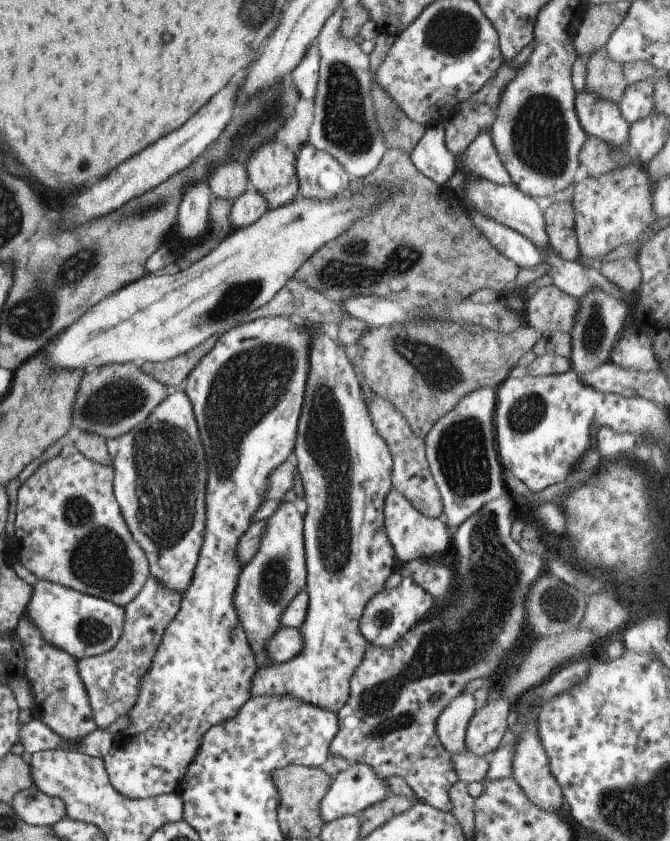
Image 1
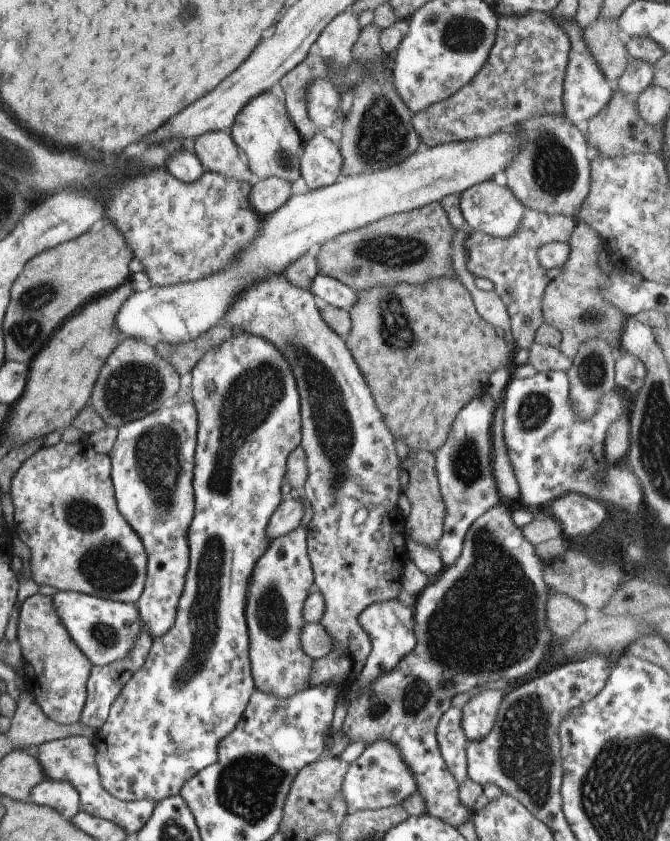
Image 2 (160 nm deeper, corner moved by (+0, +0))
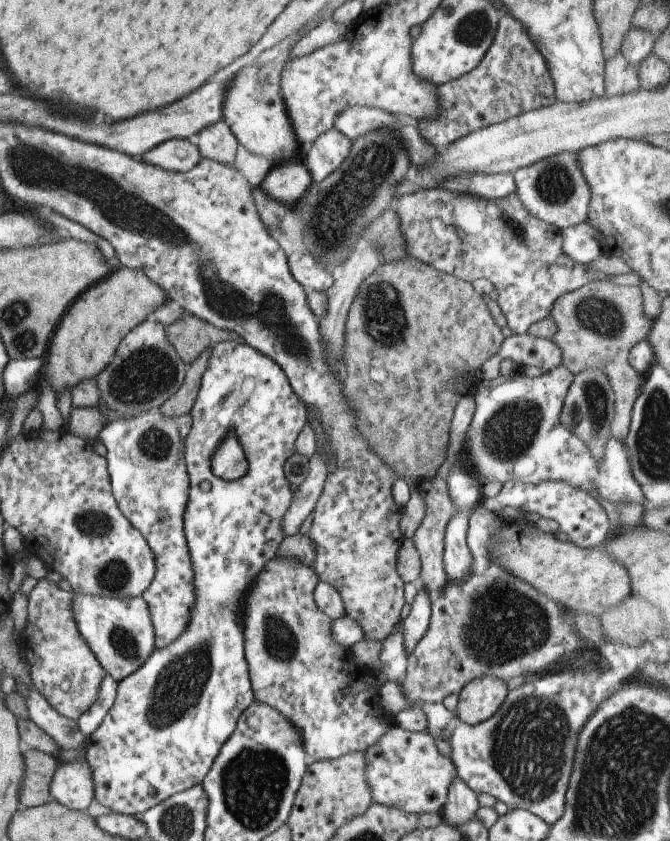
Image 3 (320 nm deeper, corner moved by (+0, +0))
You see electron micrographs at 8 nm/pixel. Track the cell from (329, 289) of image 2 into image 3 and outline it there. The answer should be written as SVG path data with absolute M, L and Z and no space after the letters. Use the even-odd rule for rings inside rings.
M293 252L286 258L291 276L305 291L323 291L334 281L331 276L331 267L320 265L312 256Z

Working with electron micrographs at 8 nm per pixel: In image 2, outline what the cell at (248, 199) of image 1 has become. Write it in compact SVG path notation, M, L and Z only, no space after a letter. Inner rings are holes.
M264 177L251 181L248 203L264 216L282 207L290 199L291 183L281 177Z

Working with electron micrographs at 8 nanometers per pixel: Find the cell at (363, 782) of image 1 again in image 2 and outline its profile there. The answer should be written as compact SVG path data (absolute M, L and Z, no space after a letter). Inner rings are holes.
M387 739L369 743L350 763L341 785L341 794L349 813L359 809L371 810L399 805L407 796L417 792L414 774L402 759L398 746Z

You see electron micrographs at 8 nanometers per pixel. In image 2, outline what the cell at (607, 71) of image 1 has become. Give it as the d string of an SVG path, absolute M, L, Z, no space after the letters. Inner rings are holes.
M597 17L583 30L582 37L600 71L613 84L629 58L617 19Z

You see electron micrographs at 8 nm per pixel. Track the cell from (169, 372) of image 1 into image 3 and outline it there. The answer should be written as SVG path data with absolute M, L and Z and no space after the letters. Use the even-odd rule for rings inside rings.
M181 311L180 317L164 328L167 340L185 363L190 363L207 348L212 348L223 341L239 341L236 333L215 328L212 324Z

